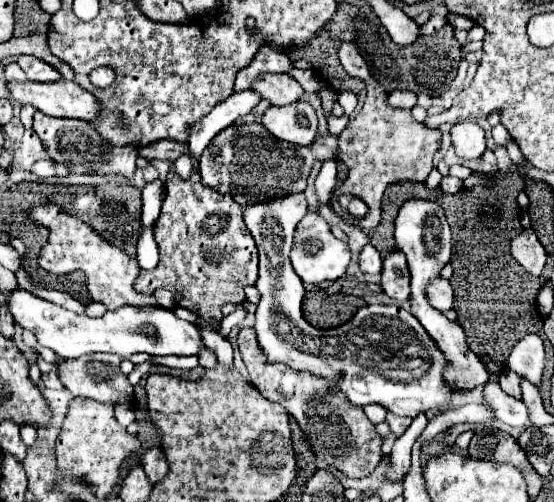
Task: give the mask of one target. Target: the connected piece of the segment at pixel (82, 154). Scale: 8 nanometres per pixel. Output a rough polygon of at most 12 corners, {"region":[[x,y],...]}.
{"region":[[35,114],[51,160],[71,174],[137,170],[135,146],[113,146],[83,120]]}

